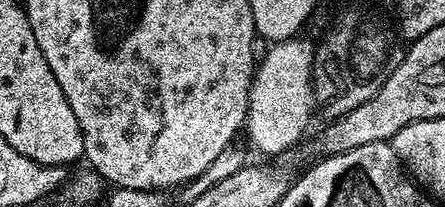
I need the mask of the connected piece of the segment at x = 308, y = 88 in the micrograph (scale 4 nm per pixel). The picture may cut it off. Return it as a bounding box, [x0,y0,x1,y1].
[245,36,315,154]

